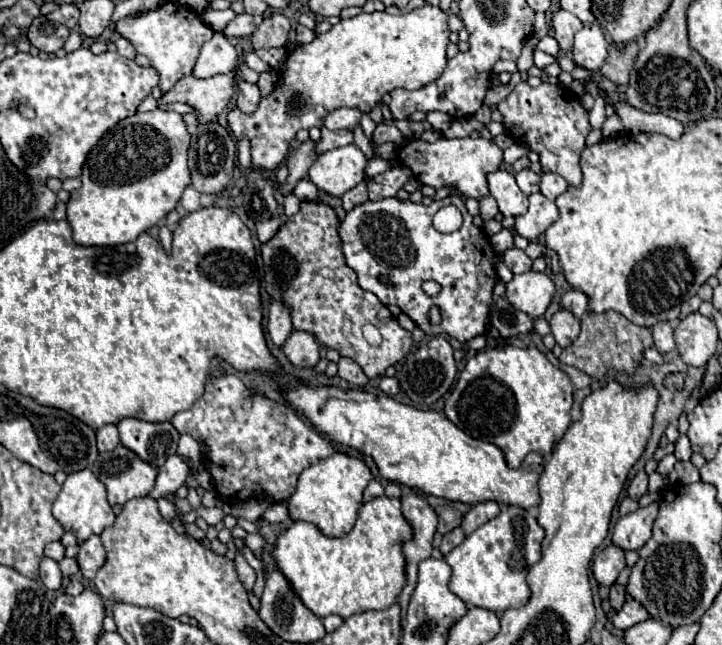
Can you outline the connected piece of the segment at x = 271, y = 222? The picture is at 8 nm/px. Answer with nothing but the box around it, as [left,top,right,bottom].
[256,215,286,243]

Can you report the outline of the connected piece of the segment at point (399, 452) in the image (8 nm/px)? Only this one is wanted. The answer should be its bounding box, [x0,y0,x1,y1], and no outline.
[284,385,544,509]

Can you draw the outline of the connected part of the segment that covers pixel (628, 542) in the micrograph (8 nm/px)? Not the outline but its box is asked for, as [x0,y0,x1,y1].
[612,503,659,551]

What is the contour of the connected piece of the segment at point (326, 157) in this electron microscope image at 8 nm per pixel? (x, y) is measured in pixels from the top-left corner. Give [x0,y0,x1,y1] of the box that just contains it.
[308,143,368,197]

